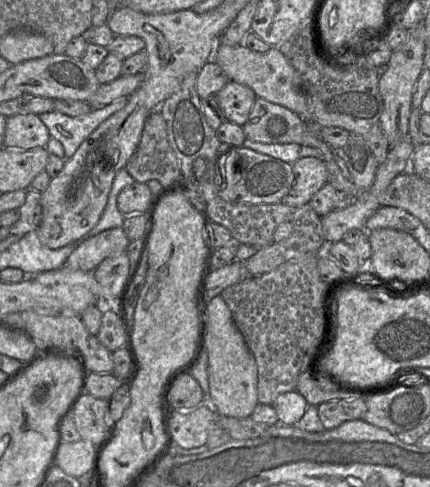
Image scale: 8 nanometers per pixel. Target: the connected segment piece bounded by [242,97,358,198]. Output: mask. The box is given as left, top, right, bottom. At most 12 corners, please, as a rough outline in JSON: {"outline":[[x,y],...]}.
{"outline":[[257,97],[245,137],[265,144],[296,143],[317,148],[328,183],[358,198],[334,150],[306,120],[288,108]]}

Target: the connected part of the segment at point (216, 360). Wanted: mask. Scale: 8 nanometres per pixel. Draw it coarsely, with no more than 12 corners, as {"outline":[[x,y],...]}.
{"outline":[[220,295],[202,307],[207,402],[250,417],[257,364]]}

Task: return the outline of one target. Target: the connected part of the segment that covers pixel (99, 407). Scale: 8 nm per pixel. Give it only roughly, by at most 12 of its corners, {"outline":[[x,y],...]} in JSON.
{"outline":[[89,393],[76,404],[81,439],[97,446],[111,429],[111,403]]}

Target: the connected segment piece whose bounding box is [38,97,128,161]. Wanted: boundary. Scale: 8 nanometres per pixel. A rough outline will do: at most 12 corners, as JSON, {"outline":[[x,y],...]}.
{"outline":[[128,97],[76,117],[59,112],[39,116],[70,159],[82,142]]}

